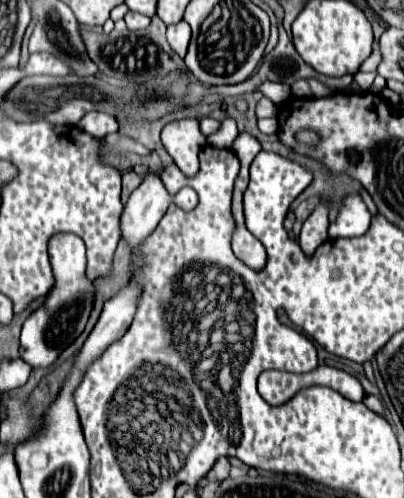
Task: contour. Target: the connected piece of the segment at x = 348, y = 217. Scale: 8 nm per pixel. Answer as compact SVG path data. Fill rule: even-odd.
M351 195L335 223L329 227L329 237L339 239L339 237L361 237L371 225L371 213L367 211L365 203L361 201L359 195Z

